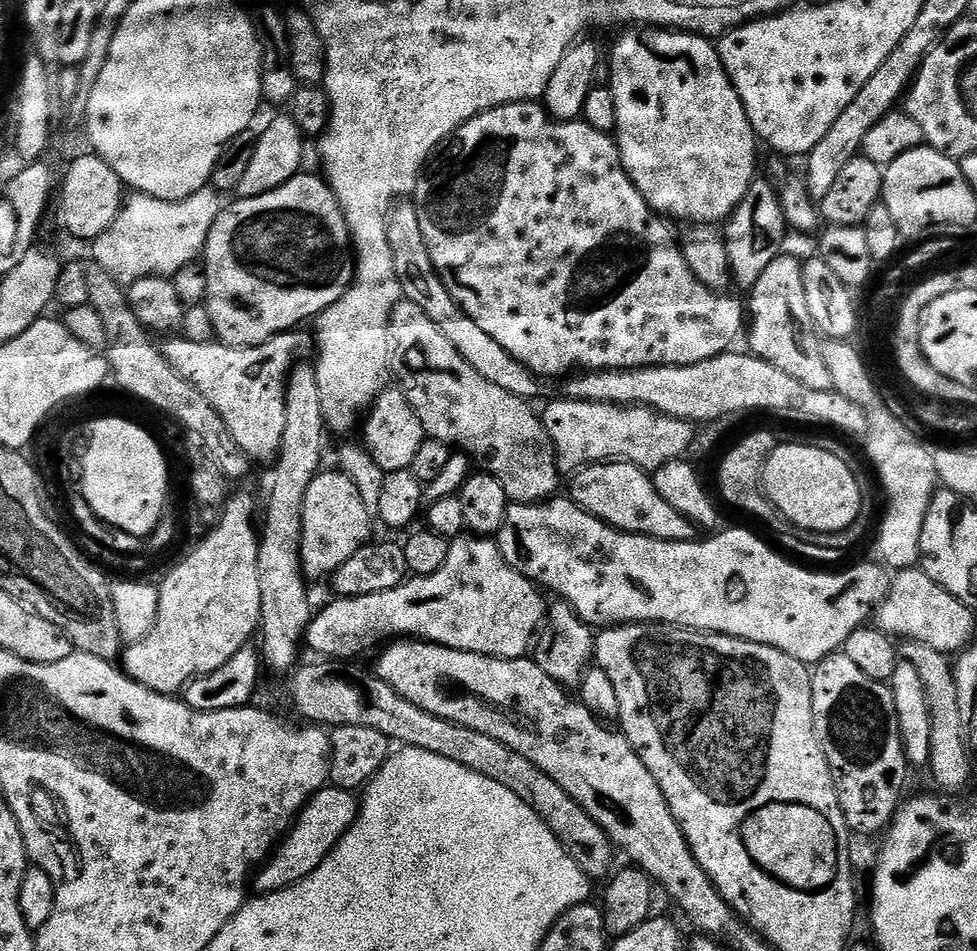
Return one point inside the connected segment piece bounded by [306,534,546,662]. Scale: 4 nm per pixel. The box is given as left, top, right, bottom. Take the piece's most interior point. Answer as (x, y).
(477, 603)

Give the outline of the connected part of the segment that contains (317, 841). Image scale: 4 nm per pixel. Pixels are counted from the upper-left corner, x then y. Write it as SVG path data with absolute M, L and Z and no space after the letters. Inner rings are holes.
M325 786L309 798L300 810L286 835L275 845L266 863L255 873L254 888L256 892L277 892L306 878L329 854L334 846L348 832L358 815L358 800L355 795L341 788ZM260 872L260 873L259 873Z

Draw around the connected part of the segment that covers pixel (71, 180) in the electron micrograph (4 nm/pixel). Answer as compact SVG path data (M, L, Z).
M95 154L73 160L66 168L64 181L61 179L58 184L60 205L56 208L56 216L74 239L91 242L111 226L114 218L118 218L122 203L120 179L111 166Z

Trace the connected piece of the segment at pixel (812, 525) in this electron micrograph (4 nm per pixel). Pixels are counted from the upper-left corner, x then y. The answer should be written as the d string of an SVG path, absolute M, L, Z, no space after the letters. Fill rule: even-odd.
M777 443L775 450L768 455L768 460L762 469L762 488L768 491L771 507L785 521L797 524L797 529L806 532L831 534L844 532L853 527L860 516L860 481L858 476L851 472L846 462L836 458L834 454L827 453L811 444L784 444Z

